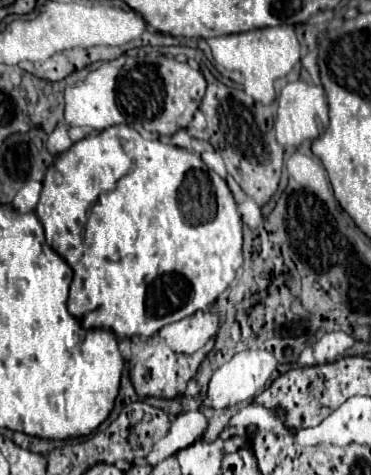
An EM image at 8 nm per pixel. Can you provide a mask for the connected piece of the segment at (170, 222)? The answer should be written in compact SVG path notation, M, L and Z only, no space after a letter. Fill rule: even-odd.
M111 126L101 132L93 132L85 136L83 140L75 142L67 152L59 154L53 166L47 170L45 180L43 180L43 192L41 200L35 208L35 214L39 222L43 224L47 244L73 268L73 282L71 282L71 292L69 292L69 314L75 316L83 328L105 328L111 330L119 340L137 336L151 336L159 332L163 326L183 320L185 316L195 314L197 310L203 310L205 306L213 304L217 296L231 284L235 278L237 268L243 264L243 254L241 254L241 244L243 244L243 232L241 232L241 218L237 212L237 204L233 200L233 194L227 186L227 182L217 176L213 170L209 170L203 160L197 154L191 154L189 150L171 146L171 144L161 144L156 138L143 136L129 128L129 126ZM203 212L209 212L209 218L203 218Z

